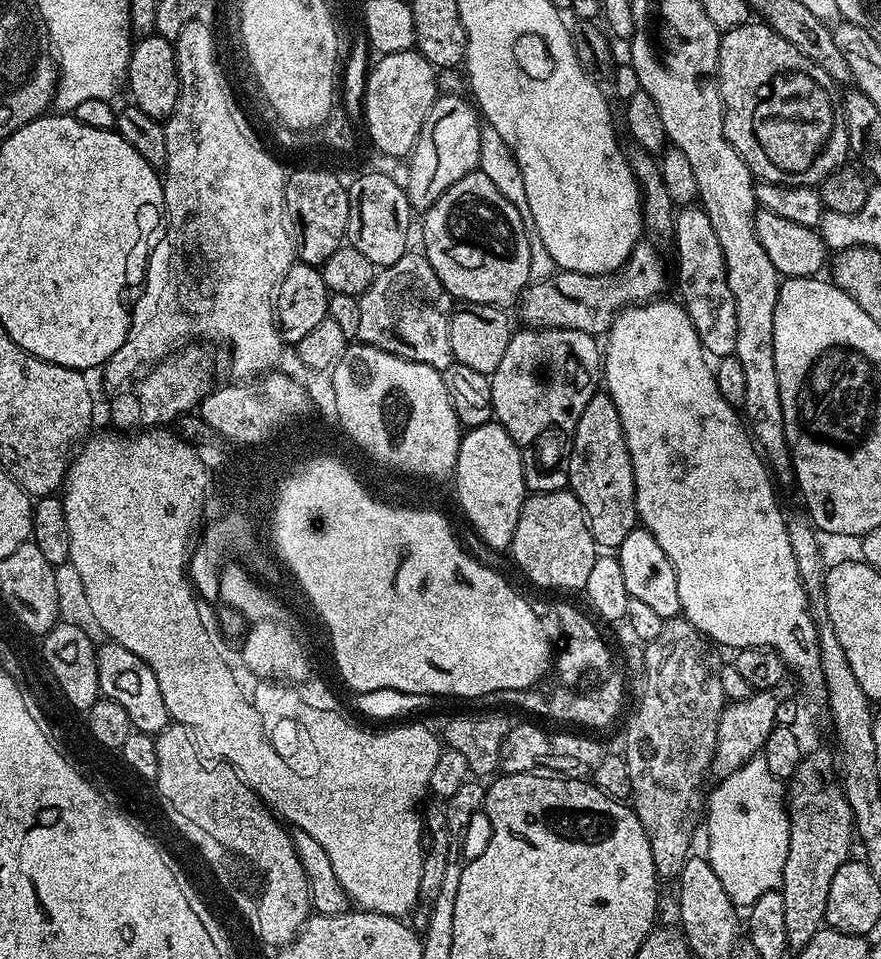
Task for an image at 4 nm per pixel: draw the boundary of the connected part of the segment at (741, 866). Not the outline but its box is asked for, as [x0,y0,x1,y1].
[706,758,790,906]

